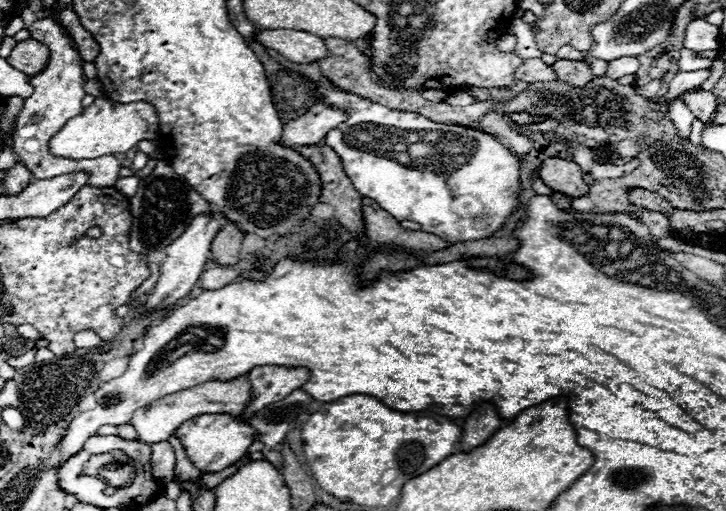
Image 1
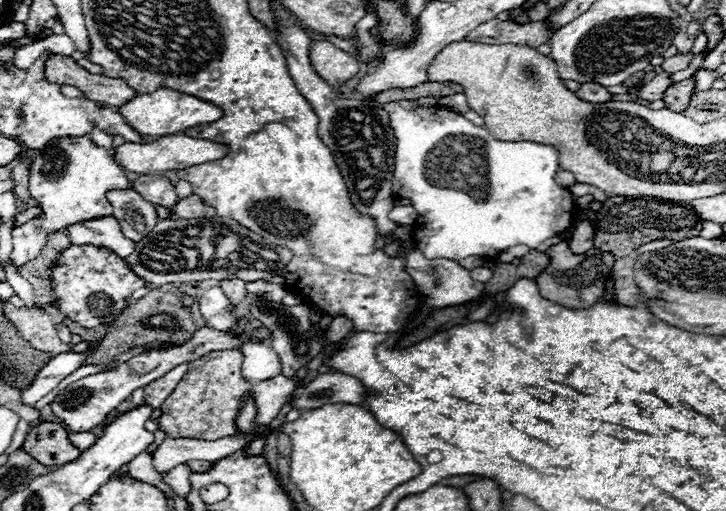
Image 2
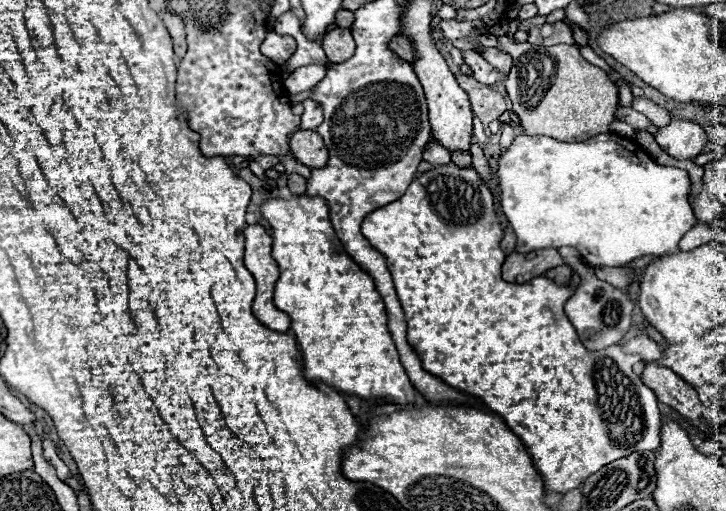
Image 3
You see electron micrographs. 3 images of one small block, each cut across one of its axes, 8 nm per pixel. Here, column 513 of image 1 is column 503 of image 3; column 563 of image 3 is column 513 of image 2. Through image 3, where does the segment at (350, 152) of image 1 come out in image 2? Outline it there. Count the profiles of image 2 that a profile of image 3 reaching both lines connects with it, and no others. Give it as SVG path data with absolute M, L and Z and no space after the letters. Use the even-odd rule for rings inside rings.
M398 102L382 104L390 114L390 128L396 138L396 164L392 190L394 196L408 198L418 218L414 222L414 246L426 258L462 260L468 256L496 256L512 246L526 244L538 248L544 240L562 234L574 220L574 200L568 188L556 184L554 176L560 170L558 152L554 146L536 142L506 142L496 140L484 126L476 126L458 112L438 106L406 110Z

